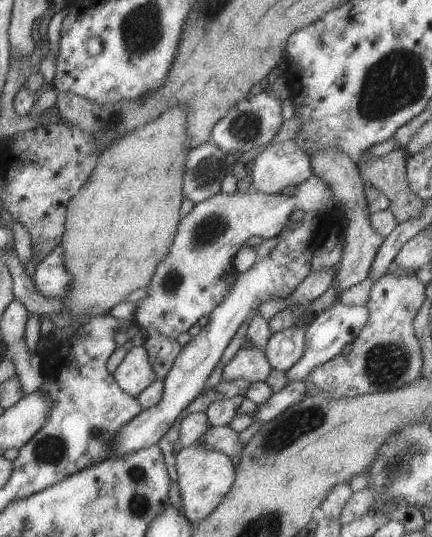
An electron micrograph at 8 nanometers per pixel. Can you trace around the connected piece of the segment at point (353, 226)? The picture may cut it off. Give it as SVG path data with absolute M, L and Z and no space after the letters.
M319 149L311 153L310 164L312 173L315 173L327 187L329 187L333 197L337 199L338 207L343 211L347 225L345 225L345 245L340 260L335 266L336 277L333 284L336 291L345 290L356 283L363 281L369 273L371 261L383 239L380 233L377 233L369 223L370 211L367 211L365 195L363 195L364 179L360 176L355 161L343 155L337 149Z

